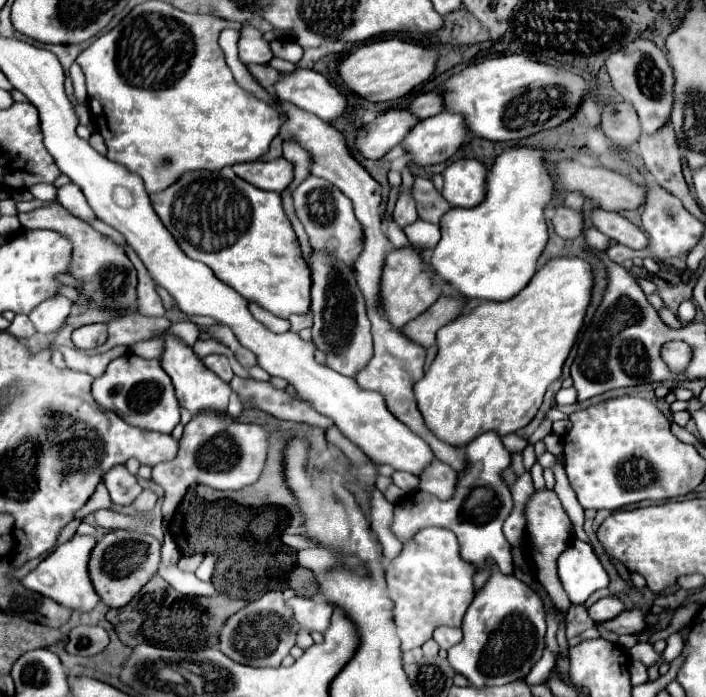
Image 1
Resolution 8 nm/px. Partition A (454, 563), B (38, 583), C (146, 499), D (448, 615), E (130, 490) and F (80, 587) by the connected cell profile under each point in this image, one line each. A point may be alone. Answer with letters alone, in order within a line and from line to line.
A D
B F
C
E

